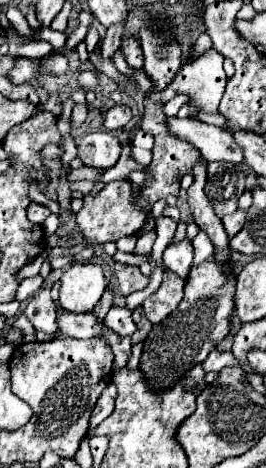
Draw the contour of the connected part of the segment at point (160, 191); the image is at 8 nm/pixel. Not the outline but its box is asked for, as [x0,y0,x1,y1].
[141,91,201,205]

